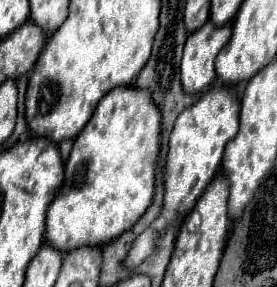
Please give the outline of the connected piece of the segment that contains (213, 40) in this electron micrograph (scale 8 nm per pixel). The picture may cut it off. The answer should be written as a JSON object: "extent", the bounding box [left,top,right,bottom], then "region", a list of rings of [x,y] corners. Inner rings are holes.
{"extent":[181,22,231,94],"region":[[[205,22],[201,30],[189,34],[181,60],[181,82],[187,94],[197,94],[215,80],[215,58],[229,38],[231,24],[217,28]]]}

